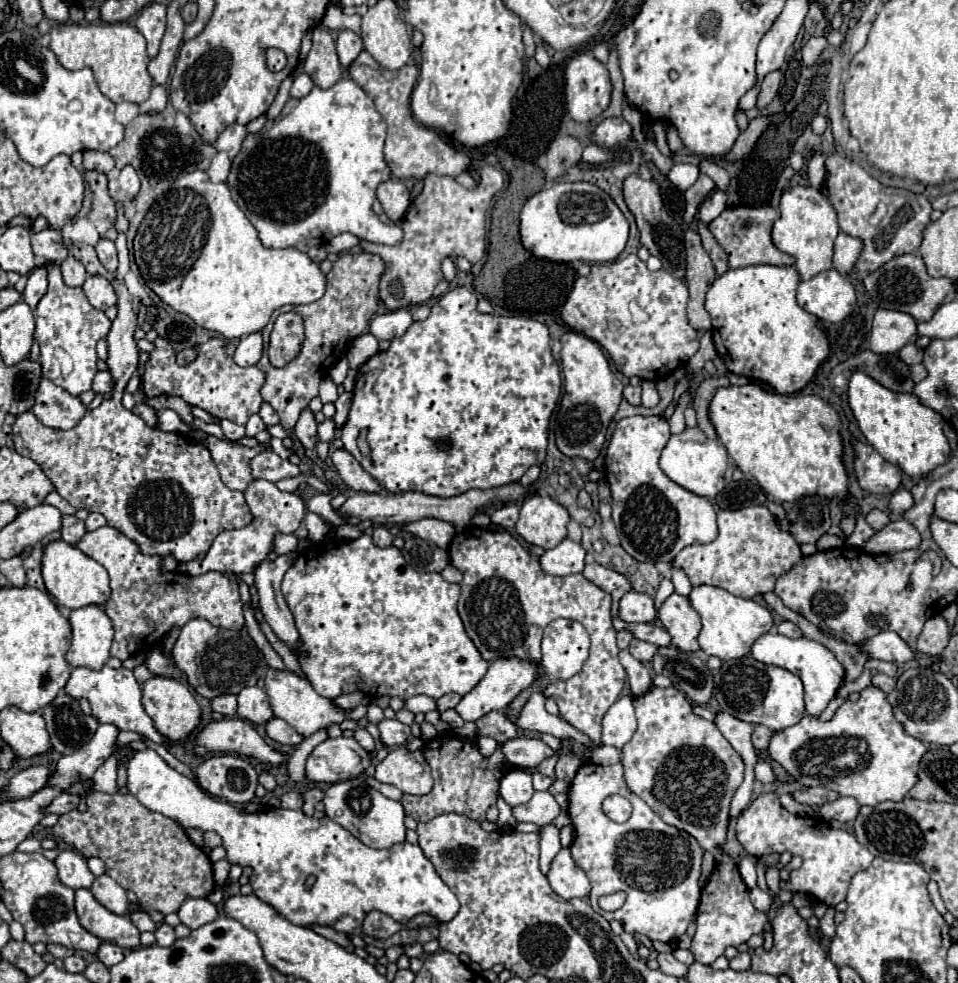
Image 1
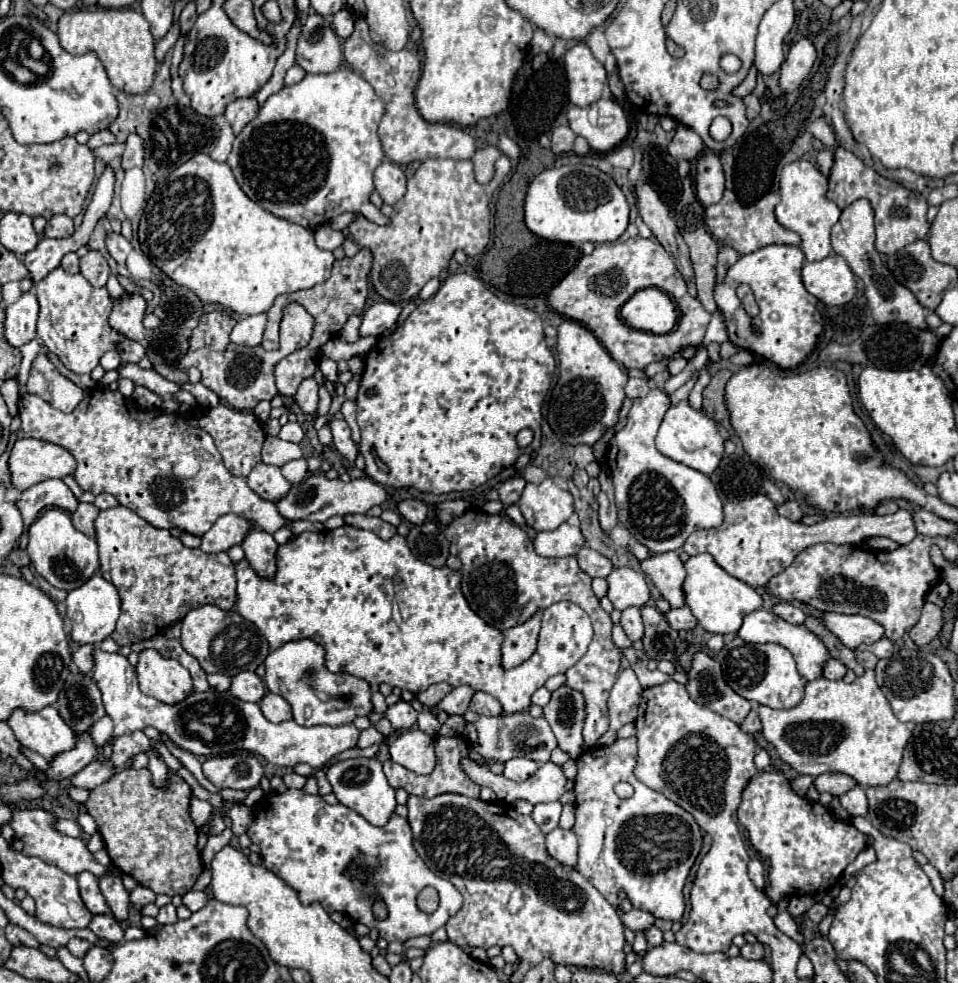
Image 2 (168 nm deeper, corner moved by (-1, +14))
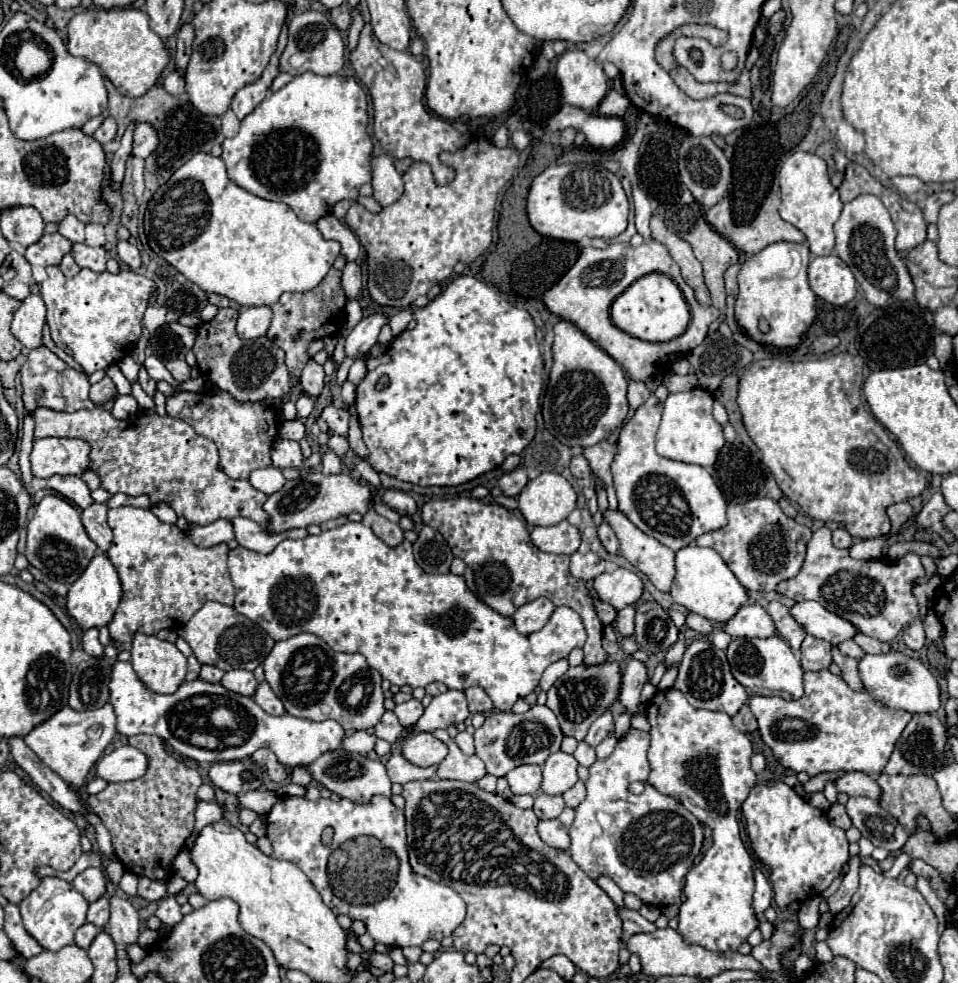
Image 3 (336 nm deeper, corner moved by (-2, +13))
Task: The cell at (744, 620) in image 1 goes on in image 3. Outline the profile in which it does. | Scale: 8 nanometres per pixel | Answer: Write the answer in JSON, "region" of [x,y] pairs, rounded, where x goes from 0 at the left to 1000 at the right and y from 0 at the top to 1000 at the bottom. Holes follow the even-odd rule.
{"region":[[[718,554],[706,561],[706,587],[701,591],[699,605],[718,622],[749,634],[758,634],[781,609],[779,599],[770,593],[754,567],[745,558],[729,554]]]}

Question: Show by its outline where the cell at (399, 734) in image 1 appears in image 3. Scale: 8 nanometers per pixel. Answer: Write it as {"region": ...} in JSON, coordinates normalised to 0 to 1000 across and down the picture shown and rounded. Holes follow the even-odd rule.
{"region":[[[428,711],[428,713],[424,713],[424,715],[413,717],[411,725],[415,727],[418,738],[424,740],[424,742],[428,742],[428,740],[438,731],[438,727],[443,725],[443,719],[441,719],[441,715],[438,715],[436,711]]]}

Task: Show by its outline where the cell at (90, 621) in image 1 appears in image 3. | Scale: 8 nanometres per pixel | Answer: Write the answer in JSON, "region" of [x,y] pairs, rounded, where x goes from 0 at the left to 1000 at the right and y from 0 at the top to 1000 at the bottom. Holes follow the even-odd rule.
{"region":[[[102,563],[96,567],[88,583],[75,593],[71,607],[69,607],[71,609],[69,617],[71,617],[71,624],[81,632],[84,640],[94,640],[94,638],[104,640],[117,632],[117,626],[125,613],[125,605],[127,605],[127,597],[125,597],[121,577],[109,563]]]}

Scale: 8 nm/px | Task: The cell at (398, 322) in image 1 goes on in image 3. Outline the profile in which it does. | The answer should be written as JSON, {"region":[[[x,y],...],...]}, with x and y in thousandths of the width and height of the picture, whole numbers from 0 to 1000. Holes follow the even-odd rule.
{"region":[[[386,320],[386,322],[380,322],[370,335],[367,339],[359,345],[359,357],[361,357],[361,363],[374,363],[374,361],[382,361],[388,351],[392,349],[395,345],[395,339],[399,335],[399,331],[403,331],[405,325],[401,320]]]}

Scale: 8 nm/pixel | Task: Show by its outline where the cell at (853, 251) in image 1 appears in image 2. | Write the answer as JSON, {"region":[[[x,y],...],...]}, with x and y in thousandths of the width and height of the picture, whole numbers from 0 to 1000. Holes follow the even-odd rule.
{"region":[[[892,203],[888,210],[884,210],[878,216],[876,226],[867,234],[867,250],[870,256],[880,260],[897,283],[901,283],[903,289],[903,301],[907,305],[911,326],[915,330],[947,330],[951,334],[966,334],[966,315],[957,307],[957,303],[947,295],[945,291],[938,291],[934,283],[930,283],[930,277],[926,271],[920,267],[920,260],[913,254],[913,232],[911,232],[911,214],[905,203]]]}

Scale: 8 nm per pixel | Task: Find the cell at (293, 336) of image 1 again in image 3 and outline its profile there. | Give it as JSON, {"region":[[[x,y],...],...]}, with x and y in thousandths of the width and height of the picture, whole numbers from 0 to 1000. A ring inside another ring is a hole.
{"region":[[[238,312],[230,314],[221,327],[207,333],[207,343],[200,357],[205,361],[211,384],[251,408],[276,408],[301,402],[311,386],[303,381],[296,369],[296,357],[288,355],[280,343],[269,343],[263,347],[248,343],[246,325],[248,316]]]}

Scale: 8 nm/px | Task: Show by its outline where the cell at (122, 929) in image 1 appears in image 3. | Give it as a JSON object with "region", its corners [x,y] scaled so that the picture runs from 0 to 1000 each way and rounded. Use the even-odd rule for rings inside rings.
{"region":[[[92,882],[90,886],[81,888],[79,894],[75,896],[75,900],[94,919],[96,919],[96,915],[102,915],[104,910],[111,908],[111,894],[109,894],[109,888],[104,882]]]}

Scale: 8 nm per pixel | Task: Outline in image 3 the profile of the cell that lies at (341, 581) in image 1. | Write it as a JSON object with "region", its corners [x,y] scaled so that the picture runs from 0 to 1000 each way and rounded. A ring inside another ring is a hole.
{"region":[[[361,532],[313,550],[296,548],[280,565],[248,554],[238,563],[238,581],[246,597],[244,620],[269,634],[286,652],[311,644],[328,644],[349,662],[376,662],[384,670],[384,677],[397,683],[409,697],[445,699],[451,693],[461,693],[468,701],[499,697],[511,707],[520,723],[532,723],[541,711],[562,699],[572,674],[593,668],[593,664],[599,658],[608,658],[612,650],[608,630],[595,617],[580,617],[570,638],[564,642],[553,646],[541,644],[534,628],[526,628],[501,611],[486,597],[482,587],[472,583],[443,583],[434,575],[428,550],[405,556],[378,532]]]}

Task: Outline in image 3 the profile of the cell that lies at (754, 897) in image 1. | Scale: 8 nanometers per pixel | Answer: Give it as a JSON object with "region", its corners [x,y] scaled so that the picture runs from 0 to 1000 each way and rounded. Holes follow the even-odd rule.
{"region":[[[800,795],[789,797],[775,817],[775,827],[787,868],[795,878],[804,880],[808,917],[814,925],[827,917],[837,919],[848,910],[856,910],[887,874],[881,843],[871,841],[860,825],[848,821],[818,795],[806,801]]]}

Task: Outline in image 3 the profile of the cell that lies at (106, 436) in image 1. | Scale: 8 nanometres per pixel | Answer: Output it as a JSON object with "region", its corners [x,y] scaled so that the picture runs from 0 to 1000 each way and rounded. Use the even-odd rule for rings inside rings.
{"region":[[[100,412],[96,418],[84,416],[77,420],[56,420],[54,416],[40,416],[35,420],[38,434],[35,434],[35,445],[84,445],[92,447],[96,451],[96,471],[94,477],[98,477],[104,487],[106,495],[115,502],[132,502],[132,504],[144,504],[152,502],[157,504],[159,512],[173,510],[186,524],[192,524],[194,530],[207,532],[207,534],[217,534],[225,528],[242,528],[242,526],[259,526],[271,534],[276,534],[276,508],[278,504],[261,493],[261,489],[248,489],[240,487],[234,479],[228,479],[228,457],[225,453],[209,445],[196,430],[190,426],[180,426],[177,422],[142,422],[142,426],[129,426],[123,428],[117,424],[117,420],[109,418],[104,412]]]}

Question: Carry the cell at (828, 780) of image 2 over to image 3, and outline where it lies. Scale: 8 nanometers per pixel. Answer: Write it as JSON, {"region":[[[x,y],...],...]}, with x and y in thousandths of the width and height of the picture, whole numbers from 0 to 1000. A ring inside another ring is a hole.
{"region":[[[883,786],[881,790],[873,792],[873,803],[885,809],[900,809],[914,815],[921,811],[919,799],[906,786]]]}

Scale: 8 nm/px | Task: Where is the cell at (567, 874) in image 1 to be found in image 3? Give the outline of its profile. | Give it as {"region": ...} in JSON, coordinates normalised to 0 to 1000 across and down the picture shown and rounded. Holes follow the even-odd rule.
{"region":[[[570,833],[570,835],[562,835],[562,849],[568,858],[572,858],[574,862],[580,864],[589,864],[593,866],[595,862],[595,854],[593,854],[593,843],[582,835],[582,833]]]}

